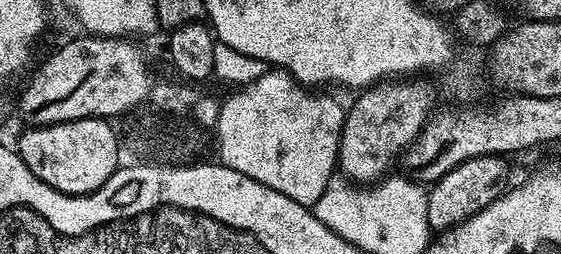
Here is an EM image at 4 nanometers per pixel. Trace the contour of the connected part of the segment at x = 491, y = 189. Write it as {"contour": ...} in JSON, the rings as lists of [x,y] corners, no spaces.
{"contour":[[[507,156],[469,158],[465,162],[453,166],[453,170],[449,170],[449,174],[445,174],[430,185],[427,201],[429,202],[429,226],[432,230],[441,233],[465,222],[473,214],[485,210],[485,206],[489,206],[508,191],[509,184],[503,181],[507,176],[507,162],[509,162]]]}

